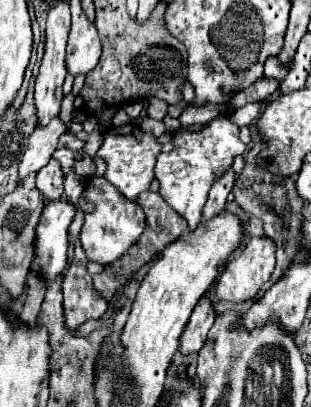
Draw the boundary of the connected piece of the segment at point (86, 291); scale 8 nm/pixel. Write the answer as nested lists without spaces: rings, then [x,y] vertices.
[[[75,244],[75,256],[69,268],[63,274],[63,308],[65,308],[65,326],[75,330],[87,320],[99,320],[109,304],[93,288],[91,276],[87,272],[87,256],[79,244]]]

